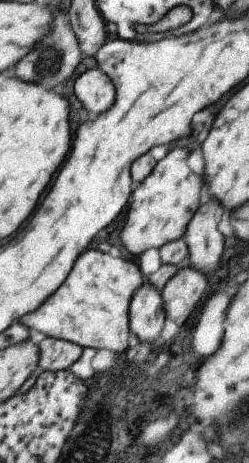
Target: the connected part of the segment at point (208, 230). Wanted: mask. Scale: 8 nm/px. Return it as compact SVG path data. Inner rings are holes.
M207 198L205 203L199 204L192 218L187 222L182 238L188 247L187 266L193 266L202 271L208 278L213 274L219 257L223 253L223 235L217 230L217 223L223 219L225 208L215 198Z

